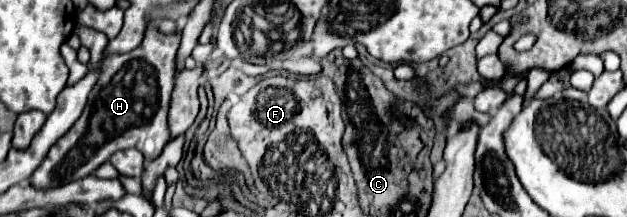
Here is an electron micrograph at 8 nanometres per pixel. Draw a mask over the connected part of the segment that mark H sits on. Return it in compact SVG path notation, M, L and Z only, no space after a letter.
M76 23L74 35L80 43L90 49L90 65L102 63L102 79L94 85L88 105L82 117L74 123L74 129L50 149L46 161L32 173L30 185L36 189L54 189L70 181L78 181L92 175L102 163L110 161L116 151L138 147L146 161L158 157L170 139L166 113L170 107L170 93L174 89L174 59L178 51L180 31L174 35L164 35L158 29L148 29L142 45L130 53L106 57L102 61L102 47L106 47L106 33Z

